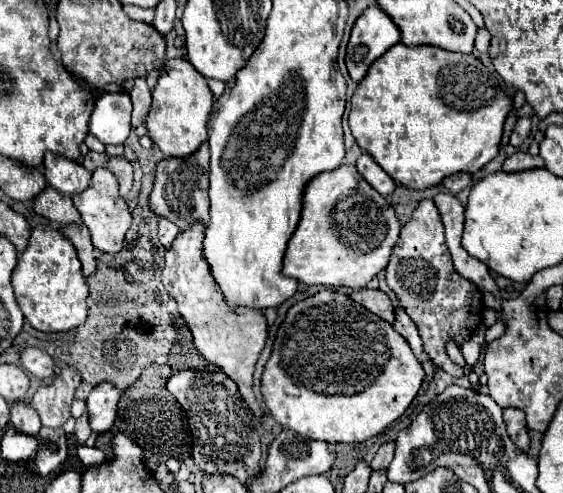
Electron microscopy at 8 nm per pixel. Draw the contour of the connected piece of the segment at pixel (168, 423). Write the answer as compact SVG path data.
M150 375L148 383L140 383L140 379L128 387L118 403L118 417L110 429L110 433L126 433L134 443L138 443L144 451L144 463L150 471L164 463L170 457L184 459L190 457L192 435L188 433L188 419L184 409L174 401L174 397L164 387L166 383L158 383L158 375Z

